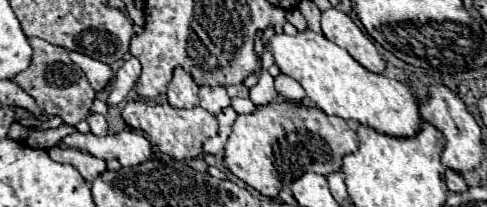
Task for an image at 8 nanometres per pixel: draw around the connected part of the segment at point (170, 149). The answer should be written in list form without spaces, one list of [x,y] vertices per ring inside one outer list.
[[[129,101],[123,107],[123,119],[127,125],[135,127],[135,129],[143,129],[149,137],[149,141],[153,141],[163,153],[171,155],[173,159],[195,159],[199,155],[203,155],[203,143],[209,137],[215,137],[219,131],[217,119],[215,115],[207,113],[201,107],[193,107],[193,109],[171,109],[171,105],[161,105],[161,103],[151,103],[151,101]]]

